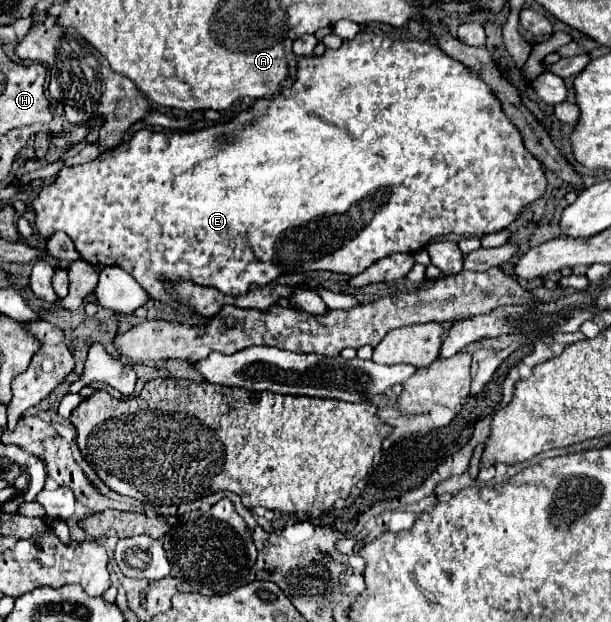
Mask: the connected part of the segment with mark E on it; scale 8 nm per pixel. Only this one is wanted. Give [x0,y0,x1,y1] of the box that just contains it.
[33,31,547,313]

